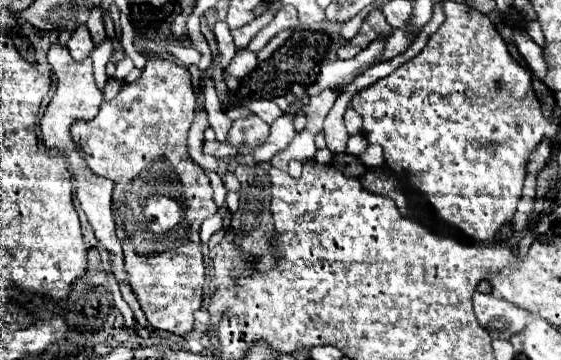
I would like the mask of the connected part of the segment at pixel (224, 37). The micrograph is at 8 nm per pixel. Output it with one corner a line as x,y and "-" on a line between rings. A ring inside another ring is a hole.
217,22
215,28
213,28
213,32
215,32
217,44
219,44
219,52
221,52
221,66
223,66
223,70
227,70
231,58
233,58
235,52
237,52
235,46
233,46
231,32
229,32
229,28
227,28
225,22

